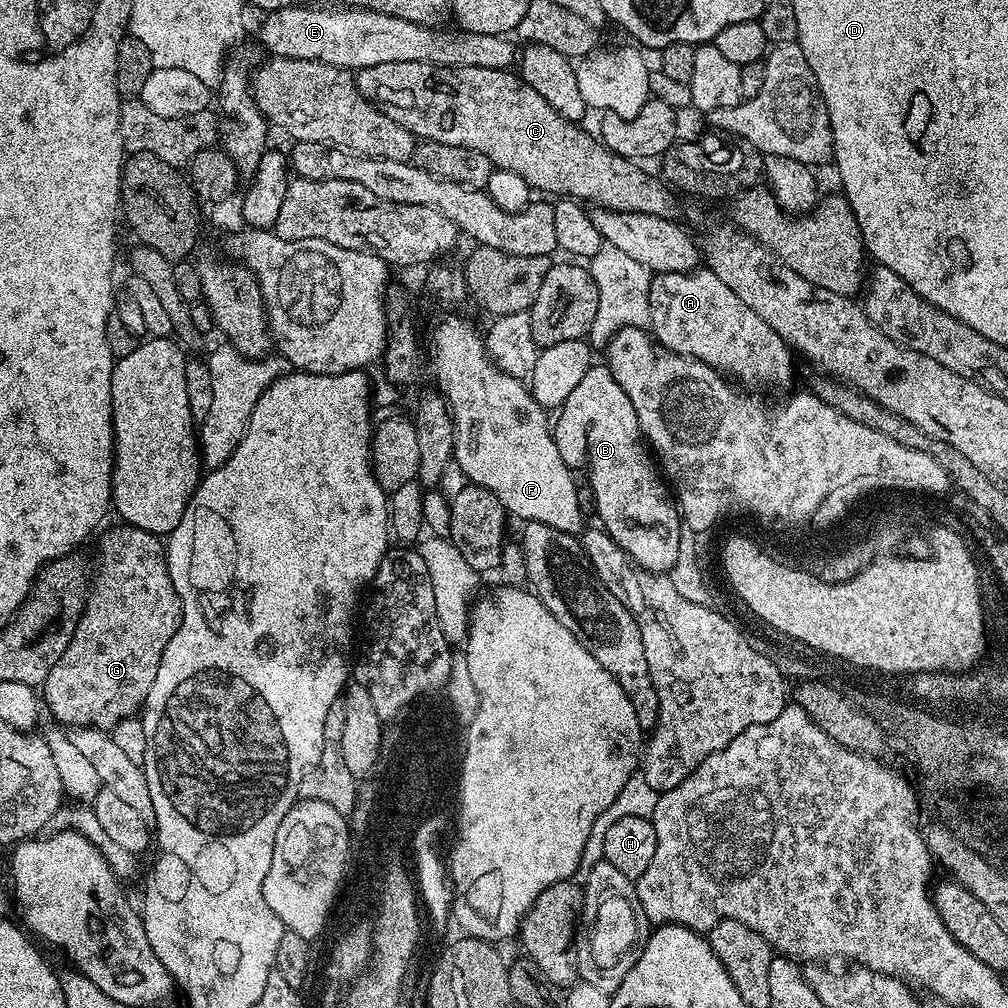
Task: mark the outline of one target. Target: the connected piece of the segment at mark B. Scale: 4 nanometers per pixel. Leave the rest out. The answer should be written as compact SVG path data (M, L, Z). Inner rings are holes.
M599 362L593 363L583 375L582 382L578 383L558 409L558 415L560 417L557 420L555 417L554 420L558 454L562 454L562 462L566 462L569 468L581 468L580 472L587 477L590 486L593 487L594 512L600 515L599 523L609 538L639 568L657 574L671 573L682 545L682 513L653 453L646 447L645 437L640 435L638 414L634 414L634 406L630 406L626 390L622 390L622 386L607 366Z

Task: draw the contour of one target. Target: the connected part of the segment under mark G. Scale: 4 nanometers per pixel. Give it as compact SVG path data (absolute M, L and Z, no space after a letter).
M121 523L119 527L110 529L100 540L84 613L74 630L74 638L70 638L70 646L66 646L66 654L58 658L42 685L47 711L49 708L54 719L72 728L91 726L111 730L118 722L135 717L150 694L150 686L154 686L162 654L182 622L182 606L170 578L161 537L138 530L133 524Z

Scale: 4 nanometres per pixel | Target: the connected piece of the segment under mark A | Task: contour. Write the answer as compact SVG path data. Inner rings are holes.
M711 270L655 273L650 282L650 318L648 319L648 324L650 325L651 335L654 337L656 343L661 344L663 348L668 348L672 352L677 352L683 356L693 356L695 360L706 362L709 366L716 368L722 374L727 374L733 381L739 382L741 385L749 384L749 386L744 385L749 389L784 388L792 380L793 349L785 344L784 339L782 339L777 332L770 330L770 326L766 326L766 322L762 322L762 318L758 318L758 314L754 314L754 310L750 310L750 306L746 306L746 302L742 302L742 298L738 298L738 294L734 294L734 290L730 290L730 286L726 286L726 282L722 282L722 278L718 278L718 274L714 274Z

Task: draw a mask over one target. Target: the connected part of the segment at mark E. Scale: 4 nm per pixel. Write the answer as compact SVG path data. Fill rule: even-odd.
M279 8L263 17L260 40L273 57L317 60L349 70L378 66L378 62L426 62L443 68L508 70L518 56L517 45L504 36L474 34L463 30L440 32L444 30L372 12L368 8L337 8Z

